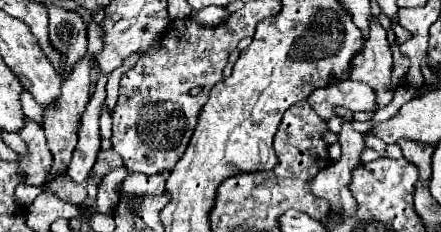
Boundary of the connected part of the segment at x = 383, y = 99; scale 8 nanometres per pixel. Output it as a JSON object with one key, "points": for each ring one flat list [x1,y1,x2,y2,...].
{"points":[[371,19,371,31,369,39,365,43,365,49,359,53,359,57,353,59,351,79,363,81,369,87,373,87,377,95,377,105,385,107,393,99,393,85,391,85,391,49,387,43,387,31]]}

